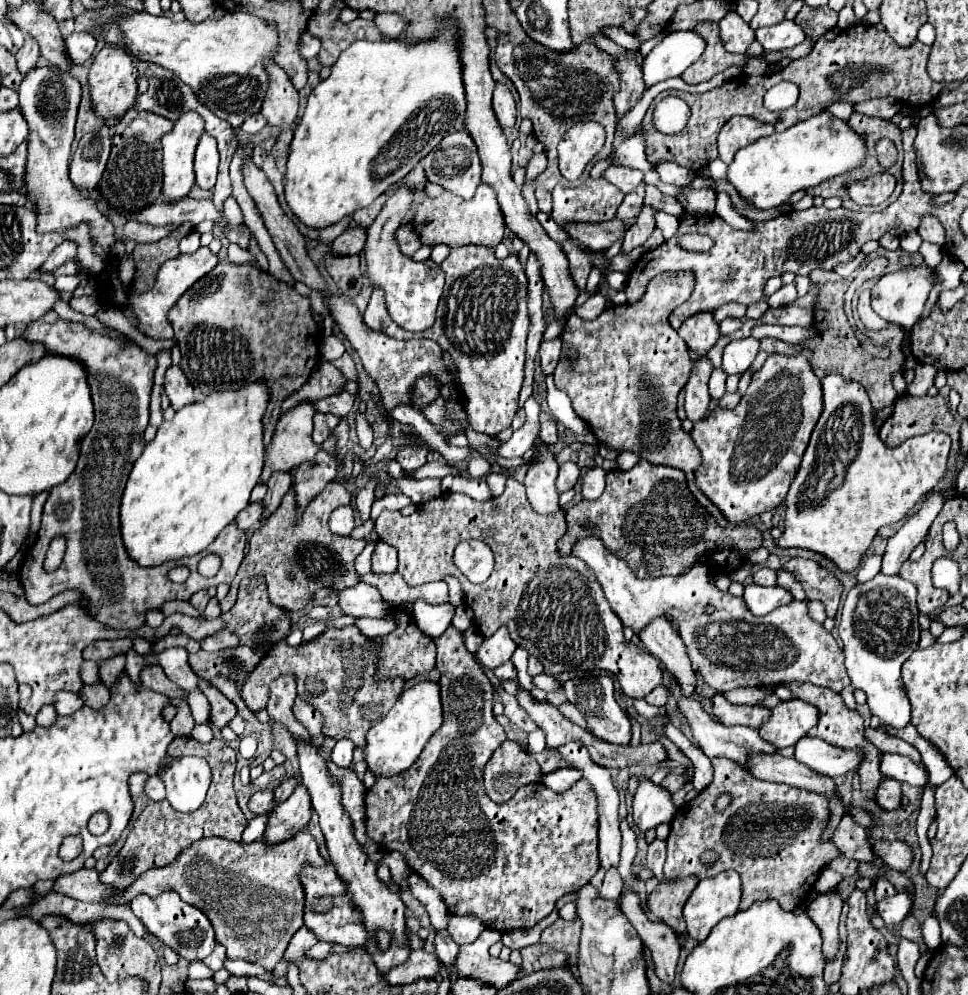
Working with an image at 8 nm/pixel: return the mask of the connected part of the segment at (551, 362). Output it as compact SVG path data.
M553 339L553 341L543 341L541 347L539 347L539 361L541 361L541 369L543 369L543 375L549 377L553 375L557 363L559 363L559 357L561 357L561 339Z

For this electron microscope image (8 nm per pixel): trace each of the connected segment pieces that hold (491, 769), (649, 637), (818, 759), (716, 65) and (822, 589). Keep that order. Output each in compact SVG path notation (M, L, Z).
M505 741L483 769L485 793L495 803L505 803L523 785L535 783L541 777L537 761L519 743Z
M655 619L639 633L639 637L645 649L655 655L663 663L663 667L675 677L681 687L681 695L693 697L695 673L691 669L685 645L677 637L677 633L673 633L671 625L665 619Z
M803 737L795 745L795 759L821 775L837 777L847 771L857 771L863 751L845 751L817 737Z
M699 23L693 27L697 31L697 35L701 35L707 43L701 59L697 59L691 67L687 67L681 75L681 79L685 83L701 83L711 79L717 73L723 73L725 69L737 65L737 67L745 67L747 65L747 55L735 55L735 53L727 53L723 49L721 37L719 37L719 25L717 23Z
M789 559L781 569L789 571L803 585L809 601L823 601L827 617L835 617L843 589L839 589L839 581L835 581L829 571L809 559Z

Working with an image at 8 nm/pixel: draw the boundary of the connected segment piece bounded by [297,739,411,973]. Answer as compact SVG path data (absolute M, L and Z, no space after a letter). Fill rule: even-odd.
M297 739L297 757L299 757L301 779L303 779L303 785L311 793L311 803L313 803L313 809L317 811L317 815L319 815L321 831L325 835L325 843L327 843L331 861L337 863L335 867L337 867L339 875L349 883L351 901L359 907L359 911L365 919L365 925L369 929L387 929L393 935L389 951L381 953L377 947L369 947L369 955L373 957L377 969L381 973L385 973L391 967L401 965L411 953L411 949L407 945L407 937L405 937L405 929L407 929L405 927L405 905L401 901L401 895L391 891L383 881L379 881L377 863L373 863L367 857L367 853L363 851L363 847L357 843L357 839L353 835L351 817L341 805L341 781L329 773L327 761L317 753L317 747L311 741Z

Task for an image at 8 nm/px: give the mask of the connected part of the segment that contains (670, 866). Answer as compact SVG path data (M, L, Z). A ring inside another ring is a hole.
M713 759L713 767L715 777L711 785L695 797L695 805L689 801L679 807L671 823L673 829L667 837L663 875L667 879L689 875L707 879L733 869L743 881L739 909L747 909L755 901L775 899L783 911L793 911L807 899L825 863L839 857L839 851L831 841L819 841L829 823L829 801L823 795L801 791L797 787L761 781L729 759ZM721 795L729 795L731 803L719 813L713 807L715 799ZM705 849L719 853L719 861L713 867L703 867L699 863Z

